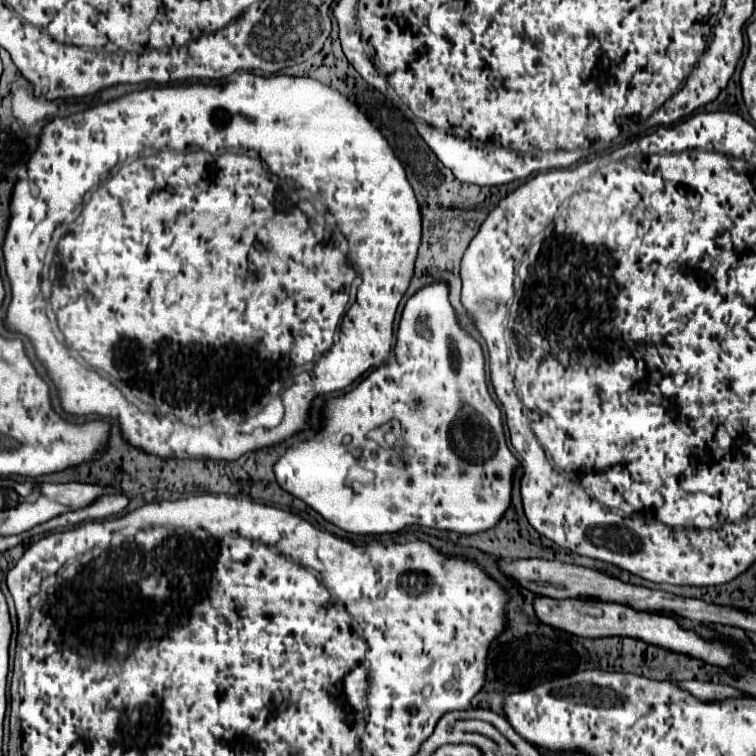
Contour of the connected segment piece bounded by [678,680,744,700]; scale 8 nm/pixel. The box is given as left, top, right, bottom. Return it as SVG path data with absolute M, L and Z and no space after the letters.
M680 682L678 686L682 686L684 690L688 690L690 694L694 694L700 700L712 700L712 698L726 698L726 696L744 696L740 690L730 688L730 686L722 686L722 684L708 684L708 682Z

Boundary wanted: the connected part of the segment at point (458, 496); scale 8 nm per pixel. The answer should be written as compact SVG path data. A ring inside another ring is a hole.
M434 282L406 302L396 332L394 362L372 370L352 392L328 400L318 436L288 448L276 462L274 472L278 484L286 492L300 498L346 532L384 534L418 524L474 534L496 526L510 506L512 472L516 464L518 460L506 446L500 408L492 402L486 388L482 348L474 338L460 330L444 282ZM380 428L386 428L386 434L372 434ZM326 432L338 440L326 436ZM372 446L376 448L374 456L370 456ZM362 464L370 464L370 472L374 472L372 482L350 482L348 470Z

